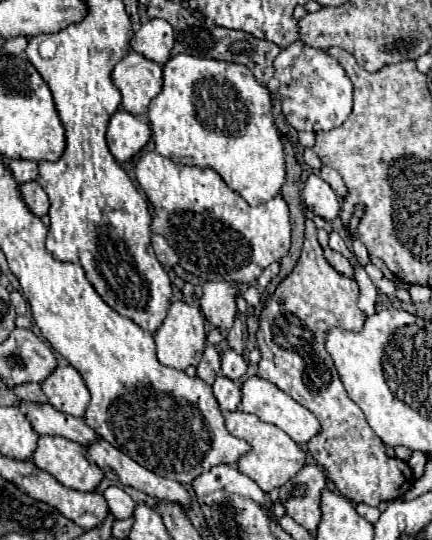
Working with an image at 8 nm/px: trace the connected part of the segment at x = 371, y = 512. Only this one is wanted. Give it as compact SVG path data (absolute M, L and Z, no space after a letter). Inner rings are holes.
M358 503L358 505L356 505L356 511L358 511L358 515L362 515L362 517L364 517L366 521L370 521L370 523L376 523L378 517L380 517L380 511L378 511L376 507L366 505L366 503Z

